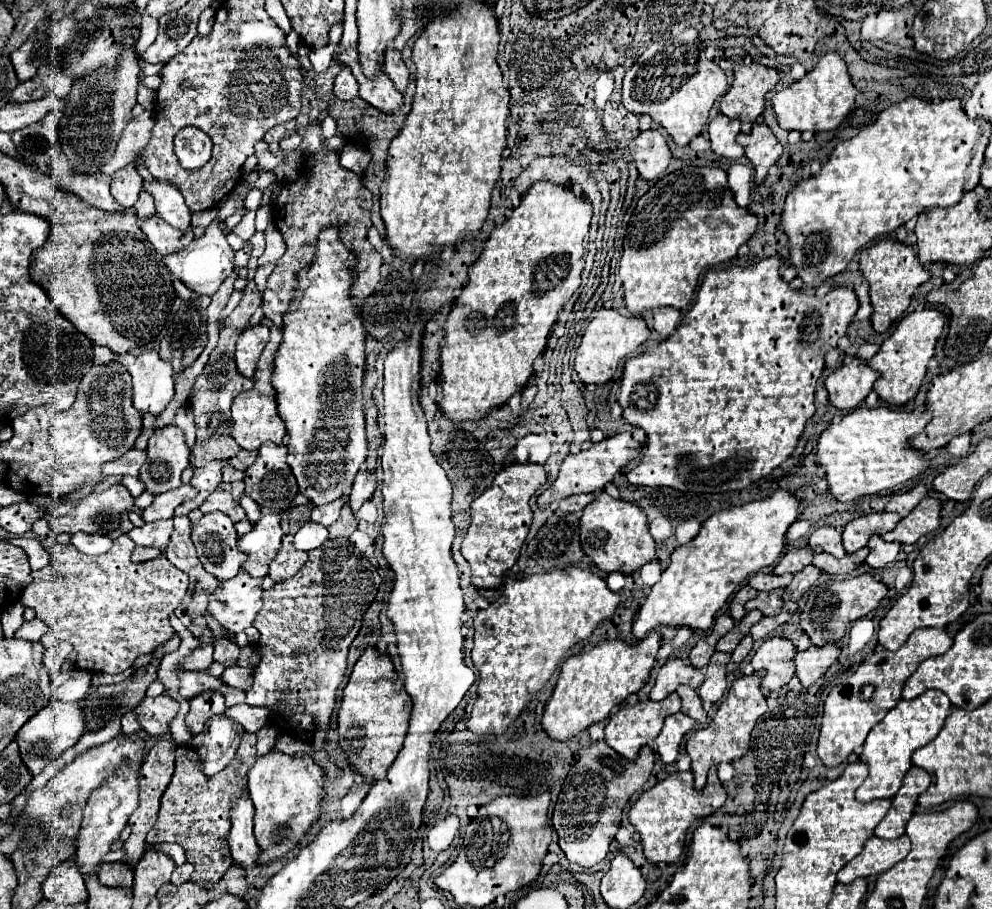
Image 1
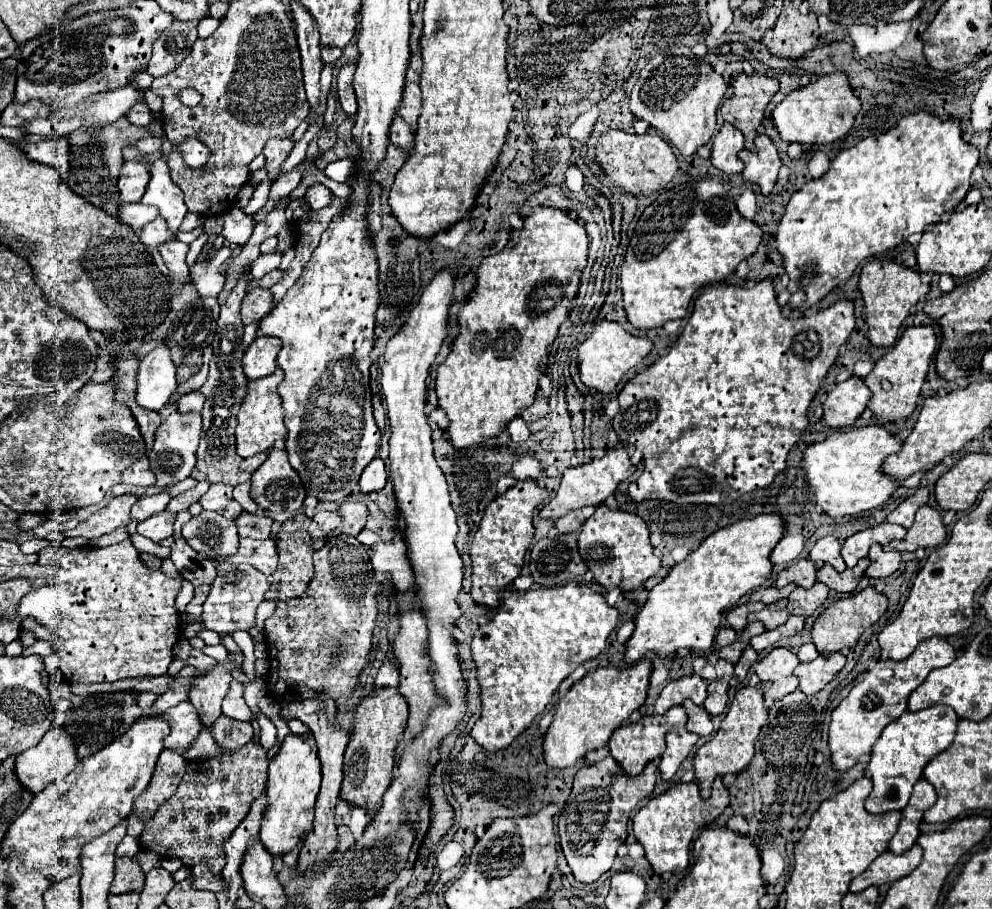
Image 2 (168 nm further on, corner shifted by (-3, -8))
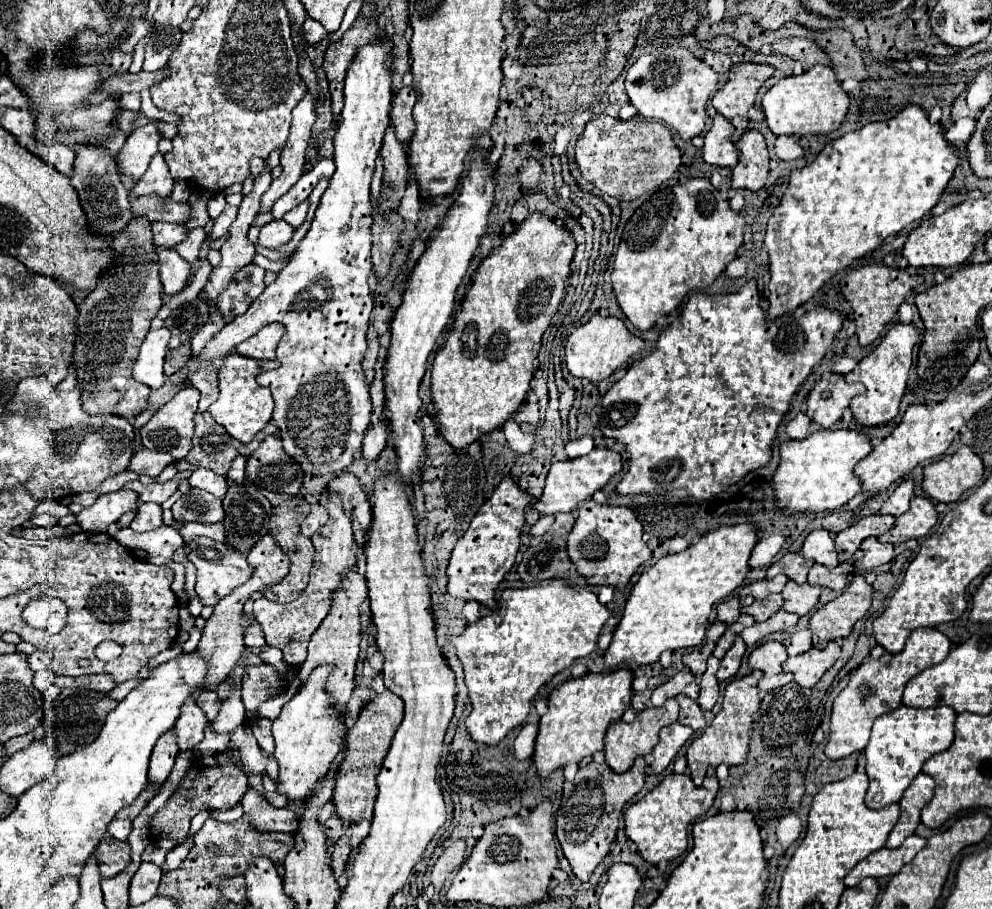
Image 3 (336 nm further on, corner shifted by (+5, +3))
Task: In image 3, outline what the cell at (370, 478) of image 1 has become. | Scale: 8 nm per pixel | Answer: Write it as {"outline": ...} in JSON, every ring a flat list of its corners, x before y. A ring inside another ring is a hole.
{"outline":[[383,424,369,428,365,434,365,442,363,442,363,458,377,460,379,452,385,448,385,444,387,444,387,428]]}

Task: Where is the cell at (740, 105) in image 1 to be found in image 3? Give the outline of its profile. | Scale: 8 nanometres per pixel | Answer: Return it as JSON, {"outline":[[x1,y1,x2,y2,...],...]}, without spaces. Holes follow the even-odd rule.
{"outline":[[733,64,729,70,729,80,717,94,713,96,713,108,725,116,733,126,733,138,741,138,747,132,747,112,755,102,757,90,763,82,775,72,773,66,767,64]]}

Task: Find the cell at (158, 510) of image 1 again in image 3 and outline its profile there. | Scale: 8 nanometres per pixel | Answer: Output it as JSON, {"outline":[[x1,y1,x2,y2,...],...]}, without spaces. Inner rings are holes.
{"outline":[[141,504,137,510,137,516,129,528,135,532,145,532,145,530,159,528,161,524,163,524,161,506,159,504]]}

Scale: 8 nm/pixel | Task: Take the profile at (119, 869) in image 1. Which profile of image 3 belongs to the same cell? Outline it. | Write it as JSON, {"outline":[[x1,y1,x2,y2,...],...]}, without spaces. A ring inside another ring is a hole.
{"outline":[[103,838,97,846,97,862,103,878,113,878,131,864,131,848,127,842]]}

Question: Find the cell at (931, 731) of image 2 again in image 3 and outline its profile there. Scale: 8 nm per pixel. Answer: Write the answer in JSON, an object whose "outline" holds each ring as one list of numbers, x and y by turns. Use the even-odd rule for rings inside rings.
{"outline":[[901,704,875,720,871,740,865,748,869,776,869,790,865,794,867,808,883,808,901,800,909,782,921,772,923,762,933,754,947,750,953,742,955,716,955,710,949,706,907,708]]}

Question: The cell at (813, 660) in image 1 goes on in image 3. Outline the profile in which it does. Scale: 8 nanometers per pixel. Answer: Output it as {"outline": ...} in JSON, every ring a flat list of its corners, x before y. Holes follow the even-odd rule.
{"outline":[[829,642,827,648,817,650,811,648,805,654,791,656,785,660,785,672,791,672,795,676,795,682,801,688,811,688,819,682,819,678,829,670,837,658,841,656,841,648,837,642]]}

